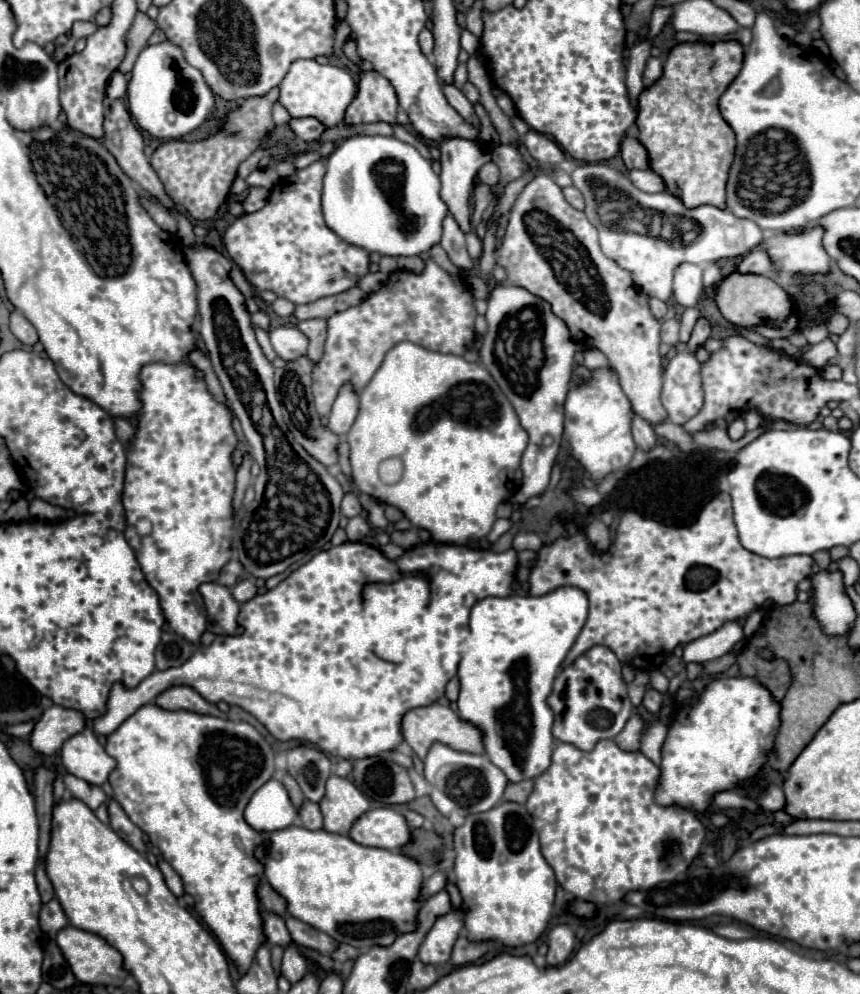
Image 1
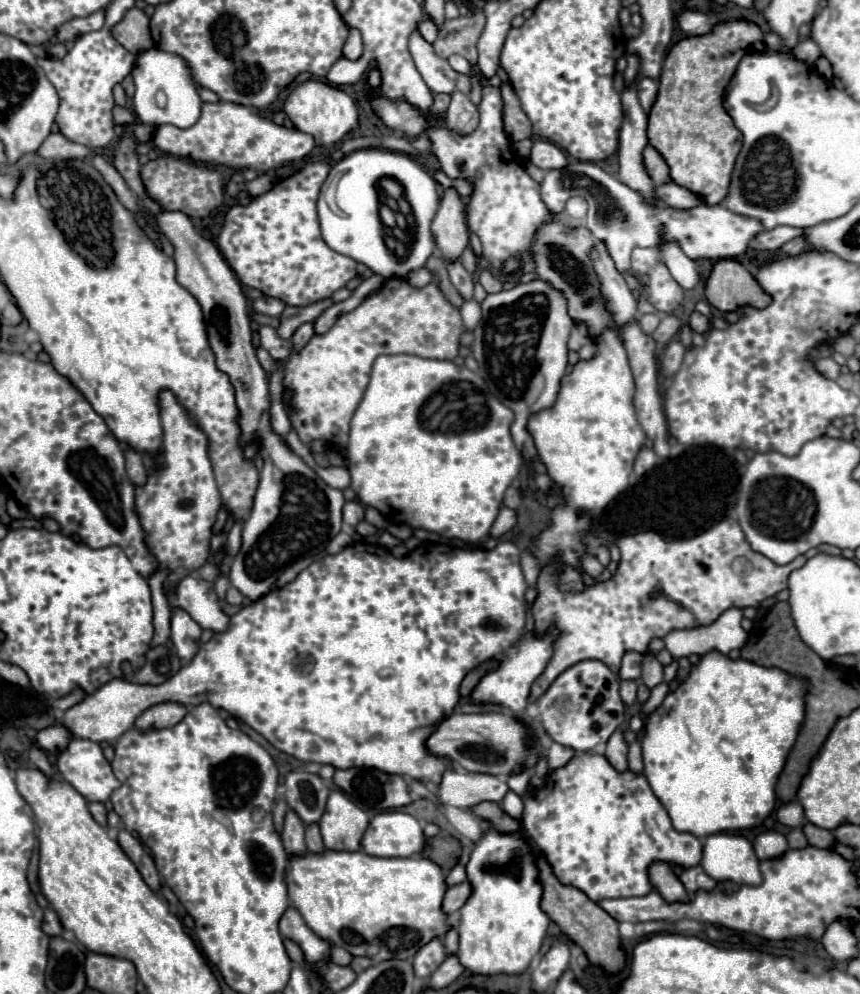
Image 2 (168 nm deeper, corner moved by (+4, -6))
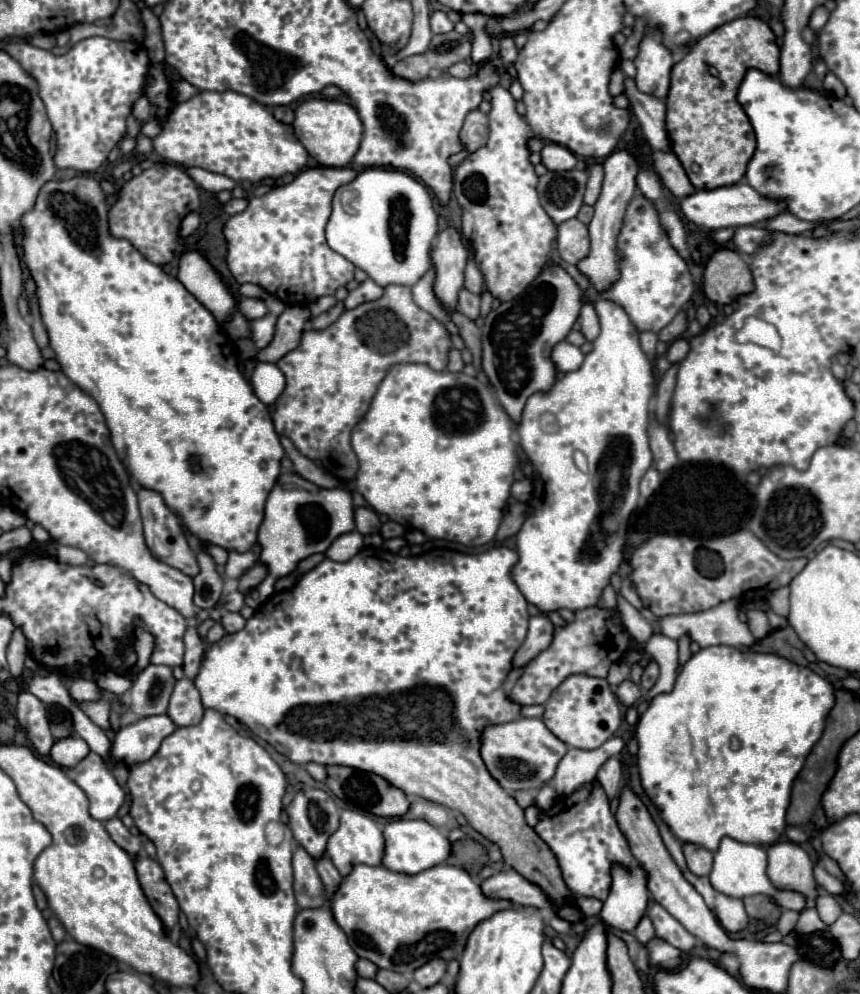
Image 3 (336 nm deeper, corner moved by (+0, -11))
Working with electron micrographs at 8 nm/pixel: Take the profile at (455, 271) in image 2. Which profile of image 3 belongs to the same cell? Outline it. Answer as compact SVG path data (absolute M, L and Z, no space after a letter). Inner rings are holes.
M461 289L459 291L459 305L457 305L457 309L463 315L467 315L469 319L477 319L477 315L479 315L479 303L481 303L481 297L479 295L473 295L467 289Z

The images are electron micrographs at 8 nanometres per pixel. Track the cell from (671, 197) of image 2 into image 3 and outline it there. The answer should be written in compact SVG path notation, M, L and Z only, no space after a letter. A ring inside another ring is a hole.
M729 185L711 191L695 191L679 201L683 215L699 227L705 229L723 229L723 227L743 227L743 225L757 225L771 215L779 215L783 211L783 203L771 203L771 199L759 199L755 191L747 185Z

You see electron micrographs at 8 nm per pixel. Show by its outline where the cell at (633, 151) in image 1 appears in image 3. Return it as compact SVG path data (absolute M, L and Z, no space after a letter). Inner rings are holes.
M655 151L653 153L653 165L655 171L661 177L661 183L675 195L675 197L687 197L695 191L695 187L689 183L685 169L681 167L679 159L671 151Z

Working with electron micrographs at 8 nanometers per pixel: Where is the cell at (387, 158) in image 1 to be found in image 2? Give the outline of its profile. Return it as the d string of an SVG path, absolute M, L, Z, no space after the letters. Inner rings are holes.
M367 148L367 150L357 150L357 152L351 152L349 156L345 156L341 162L337 162L323 188L321 188L321 194L319 194L319 202L317 202L317 208L319 208L319 224L321 224L321 234L323 234L323 240L327 242L327 246L343 256L349 256L353 258L355 262L361 262L365 264L369 270L373 270L375 274L383 276L383 278L405 278L409 272L417 270L417 268L423 268L427 258L435 252L435 240L431 236L431 222L435 218L435 210L439 206L439 196L437 196L437 190L435 190L435 180L407 154L397 154L397 152L389 152L389 150L379 150L379 148ZM387 180L387 182L395 182L401 186L401 192L403 192L403 200L409 204L409 210L403 208L399 212L403 212L405 216L405 222L409 222L409 226L405 224L405 228L409 230L403 230L401 226L385 226L381 222L381 216L379 216L379 190L381 190L381 182Z

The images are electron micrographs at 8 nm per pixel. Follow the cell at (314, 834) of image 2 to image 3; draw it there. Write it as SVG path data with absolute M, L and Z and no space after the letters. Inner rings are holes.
M327 855L315 859L315 867L317 867L317 873L319 873L319 877L321 877L321 881L323 881L327 893L331 895L331 891L335 891L335 887L341 883L339 871L335 869L333 861L331 861Z

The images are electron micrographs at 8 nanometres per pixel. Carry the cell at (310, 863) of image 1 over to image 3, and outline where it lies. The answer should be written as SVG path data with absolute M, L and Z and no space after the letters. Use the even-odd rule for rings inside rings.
M441 863L429 867L417 875L397 873L383 865L355 865L349 875L343 877L337 891L329 897L329 909L337 921L337 925L345 931L353 951L373 961L381 969L391 969L401 975L411 975L423 963L439 957L443 961L459 959L467 941L467 935L473 927L489 919L497 909L511 907L507 901L491 901L481 893L479 881L475 881L467 871Z

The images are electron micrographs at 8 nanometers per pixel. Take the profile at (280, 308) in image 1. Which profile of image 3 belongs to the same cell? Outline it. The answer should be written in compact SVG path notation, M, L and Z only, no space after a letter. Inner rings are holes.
M247 297L239 299L239 311L247 319L259 319L259 317L265 317L269 313L267 305L261 299L247 299Z

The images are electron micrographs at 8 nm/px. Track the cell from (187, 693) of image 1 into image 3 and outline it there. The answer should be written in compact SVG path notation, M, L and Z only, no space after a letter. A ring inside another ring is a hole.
M167 713L143 717L117 731L111 755L115 755L115 759L119 759L121 763L125 761L127 765L147 761L151 759L151 755L155 755L161 741L175 729L177 725Z

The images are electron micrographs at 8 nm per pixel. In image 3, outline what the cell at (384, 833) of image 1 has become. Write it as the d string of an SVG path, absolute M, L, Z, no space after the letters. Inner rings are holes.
M395 819L391 823L385 825L383 829L383 839L385 839L385 851L383 851L383 867L391 869L391 871L401 871L401 873L421 873L433 865L439 865L447 859L449 855L449 841L445 837L443 831L439 831L437 827L429 825L427 821L415 819Z

